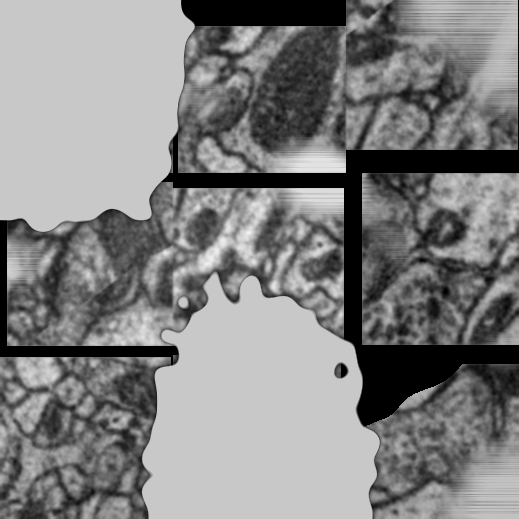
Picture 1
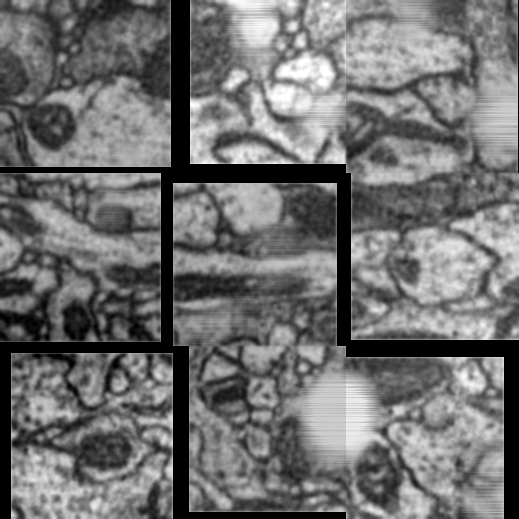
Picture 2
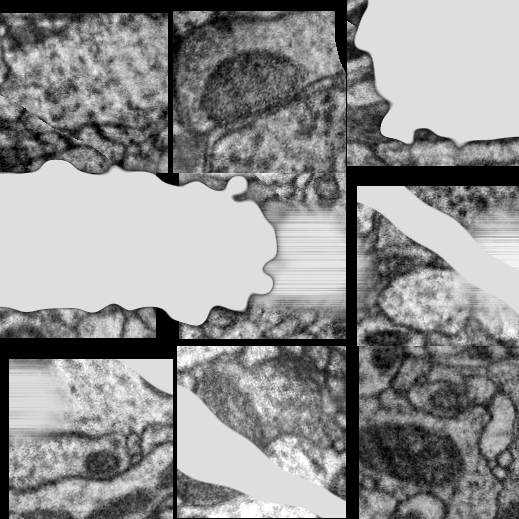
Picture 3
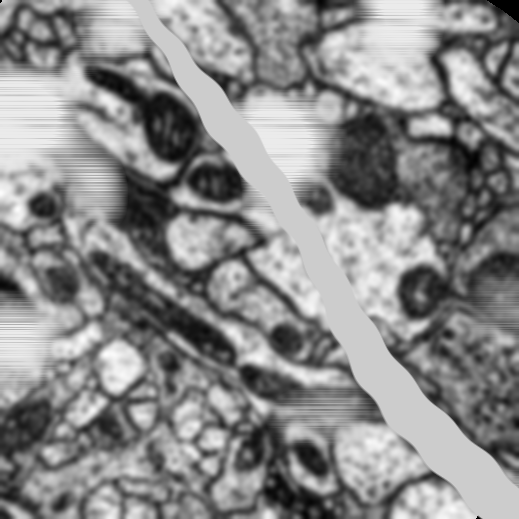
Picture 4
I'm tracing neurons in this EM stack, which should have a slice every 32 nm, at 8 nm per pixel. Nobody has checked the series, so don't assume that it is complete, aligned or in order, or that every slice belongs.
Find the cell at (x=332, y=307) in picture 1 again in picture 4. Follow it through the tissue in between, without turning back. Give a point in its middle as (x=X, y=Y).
(x=213, y=438)

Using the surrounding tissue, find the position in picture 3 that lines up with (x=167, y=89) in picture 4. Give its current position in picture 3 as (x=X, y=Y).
(x=352, y=5)

